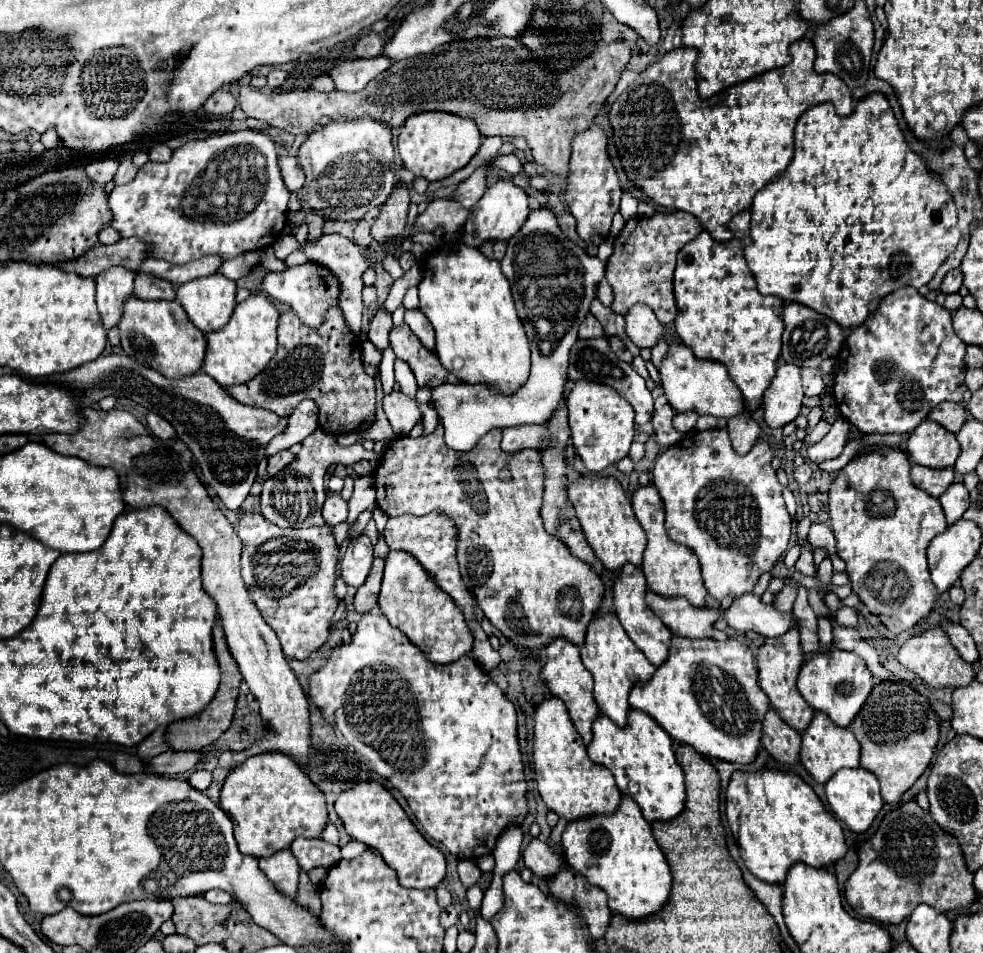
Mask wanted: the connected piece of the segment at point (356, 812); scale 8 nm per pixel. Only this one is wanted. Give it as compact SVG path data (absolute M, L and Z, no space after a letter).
M361 782L343 792L335 802L335 810L343 820L347 834L379 852L397 872L403 888L437 888L437 884L445 878L445 856L421 836L399 802L379 782Z

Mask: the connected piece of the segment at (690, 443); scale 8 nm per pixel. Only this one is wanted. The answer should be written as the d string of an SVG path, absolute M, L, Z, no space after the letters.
M727 428L693 432L675 446L667 448L655 462L655 488L665 502L665 528L671 540L691 548L701 564L707 592L721 602L725 596L739 598L753 592L759 576L771 572L781 556L785 556L791 538L791 518L783 500L783 486L779 484L771 460L775 448L759 438L749 454L737 456L731 448Z

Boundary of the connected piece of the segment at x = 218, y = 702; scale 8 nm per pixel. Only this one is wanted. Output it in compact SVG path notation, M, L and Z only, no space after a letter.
M219 620L213 626L213 640L215 640L217 660L219 660L219 666L221 666L221 684L219 684L219 690L215 692L213 700L199 714L191 716L191 718L185 718L185 720L177 720L177 722L173 722L169 726L167 740L171 744L171 750L199 750L199 748L205 748L211 742L215 742L229 728L229 724L233 720L233 712L235 712L235 704L237 704L239 686L241 686L243 676L241 676L239 666L237 666L237 662L233 660L233 656L231 656L231 652L227 648L225 632L223 632L223 626L221 626Z

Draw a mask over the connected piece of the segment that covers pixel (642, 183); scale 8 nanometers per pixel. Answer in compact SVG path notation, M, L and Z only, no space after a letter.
M797 40L795 44L791 44L791 56L793 60L783 66L781 70L771 70L771 72L763 72L747 82L741 82L741 84L735 84L735 86L729 86L725 88L723 92L711 96L709 100L703 100L699 98L697 94L697 82L695 82L695 60L697 60L697 54L695 48L675 48L667 54L661 56L661 60L653 60L623 92L621 96L611 104L609 108L609 122L611 122L611 128L613 128L613 142L617 146L617 152L619 152L619 158L621 158L621 164L623 164L623 170L627 174L627 178L643 192L643 196L651 198L653 202L657 202L659 206L665 206L665 208L675 208L675 210L681 210L681 212L687 212L687 214L693 214L699 224L703 226L703 230L707 230L717 242L727 242L733 238L733 232L729 230L729 220L743 212L743 210L749 210L751 208L751 202L753 202L753 196L765 186L769 184L777 174L781 174L785 168L787 168L787 162L791 162L793 158L793 130L795 130L795 124L799 120L799 116L809 110L811 106L817 106L817 104L823 104L823 102L831 102L835 108L837 108L837 114L839 116L849 116L853 112L853 98L851 98L851 90L847 84L843 84L843 80L839 80L839 76L835 74L819 74L813 70L813 44L809 40Z

